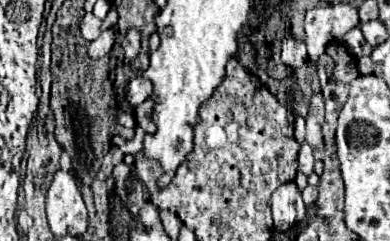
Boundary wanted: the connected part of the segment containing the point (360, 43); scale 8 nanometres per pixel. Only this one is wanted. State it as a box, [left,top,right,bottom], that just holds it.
[342,27,372,59]

